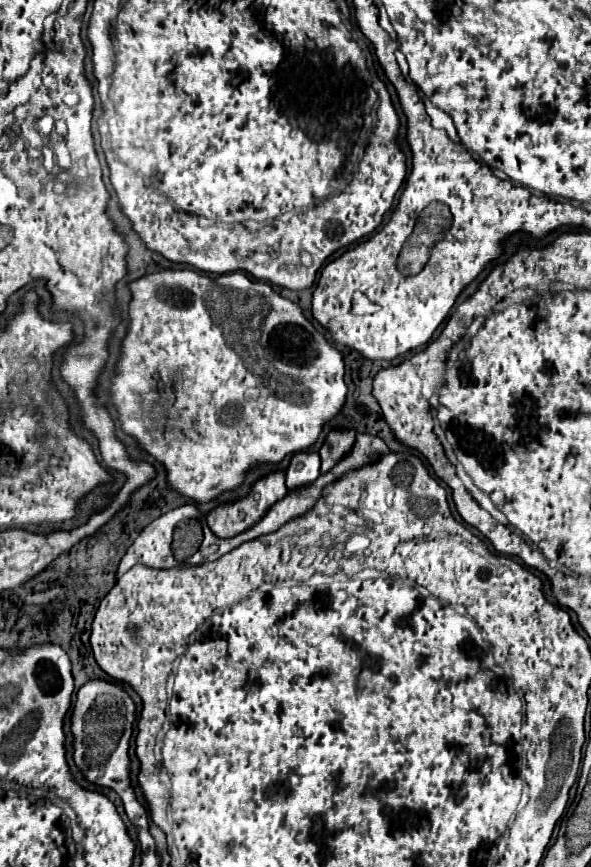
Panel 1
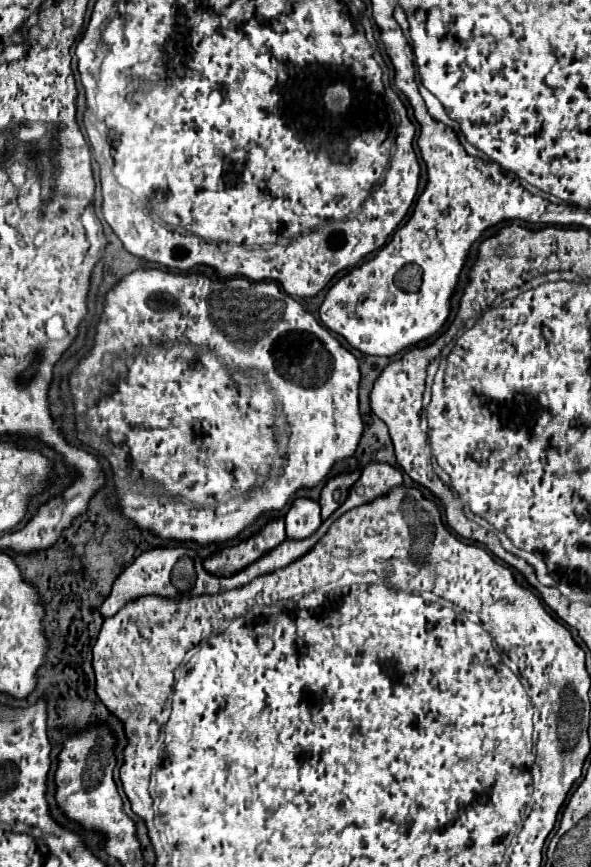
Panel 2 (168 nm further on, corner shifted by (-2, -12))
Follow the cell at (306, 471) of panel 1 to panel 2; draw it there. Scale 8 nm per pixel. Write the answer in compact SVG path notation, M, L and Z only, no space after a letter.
M295 498L287 516L287 536L311 536L321 524L321 506L313 498Z

